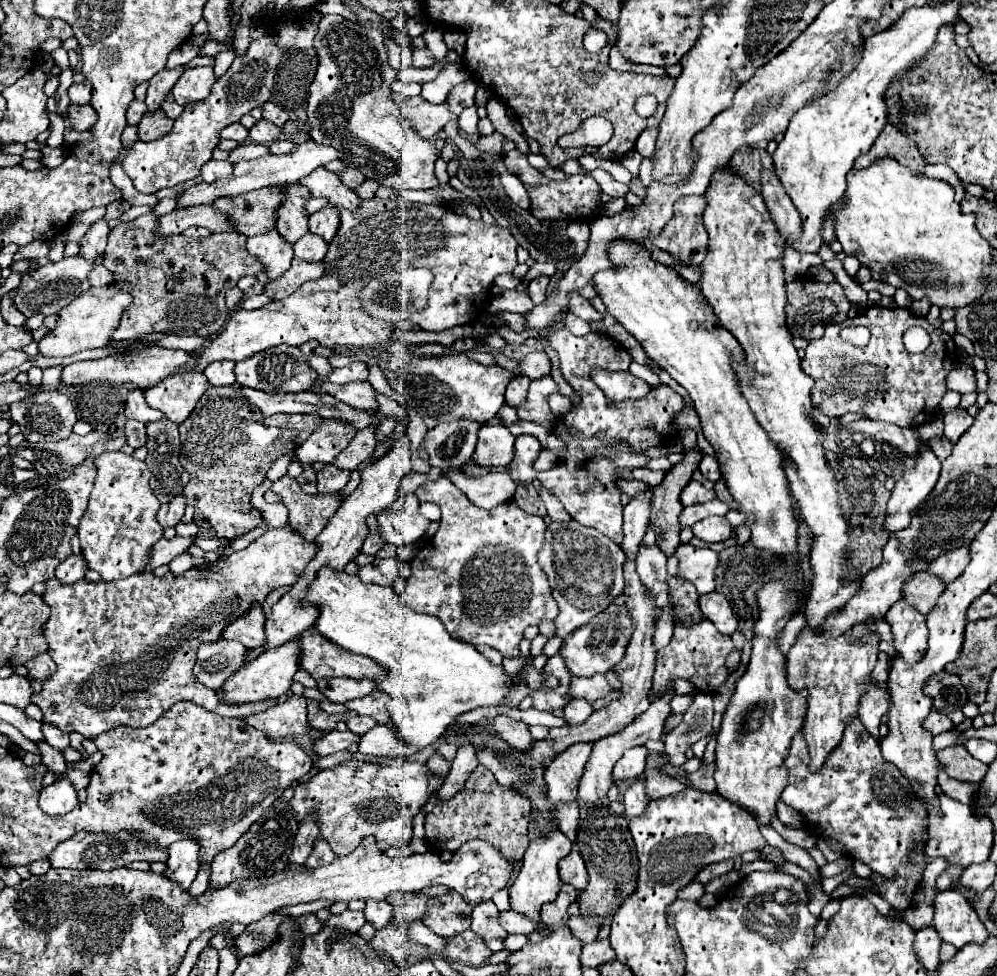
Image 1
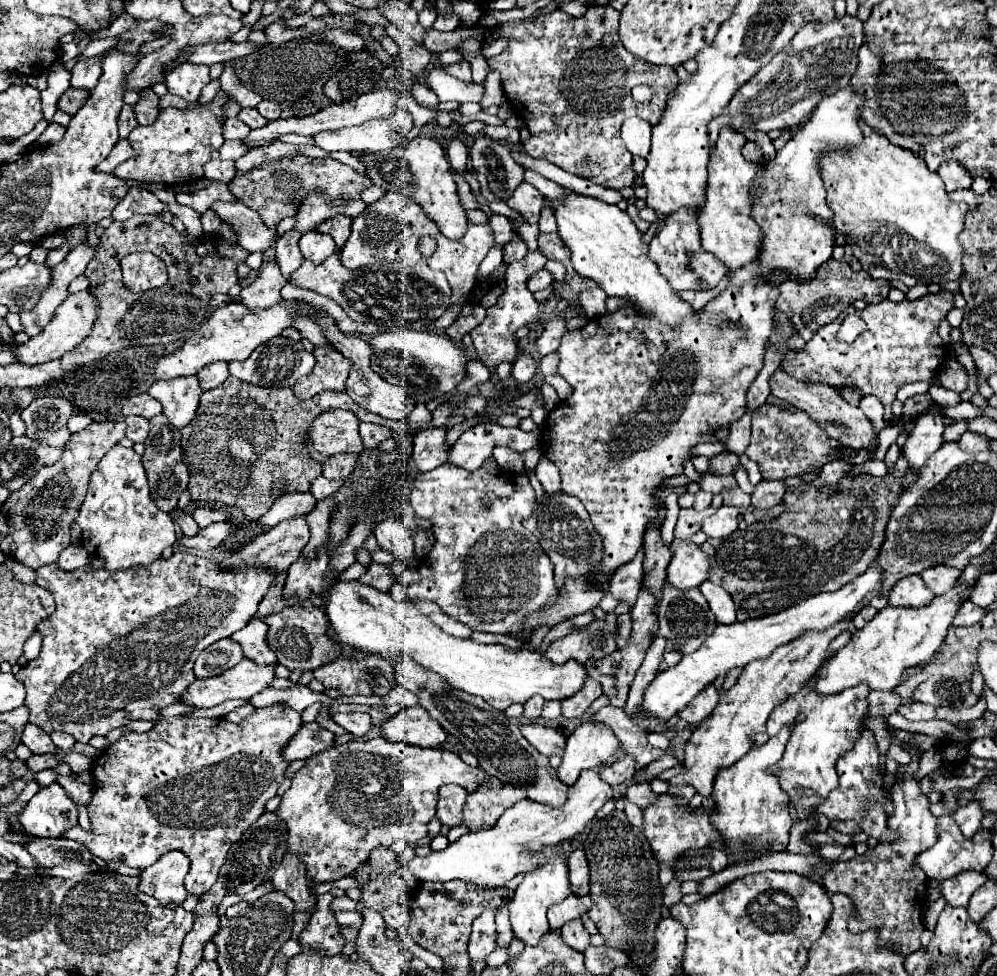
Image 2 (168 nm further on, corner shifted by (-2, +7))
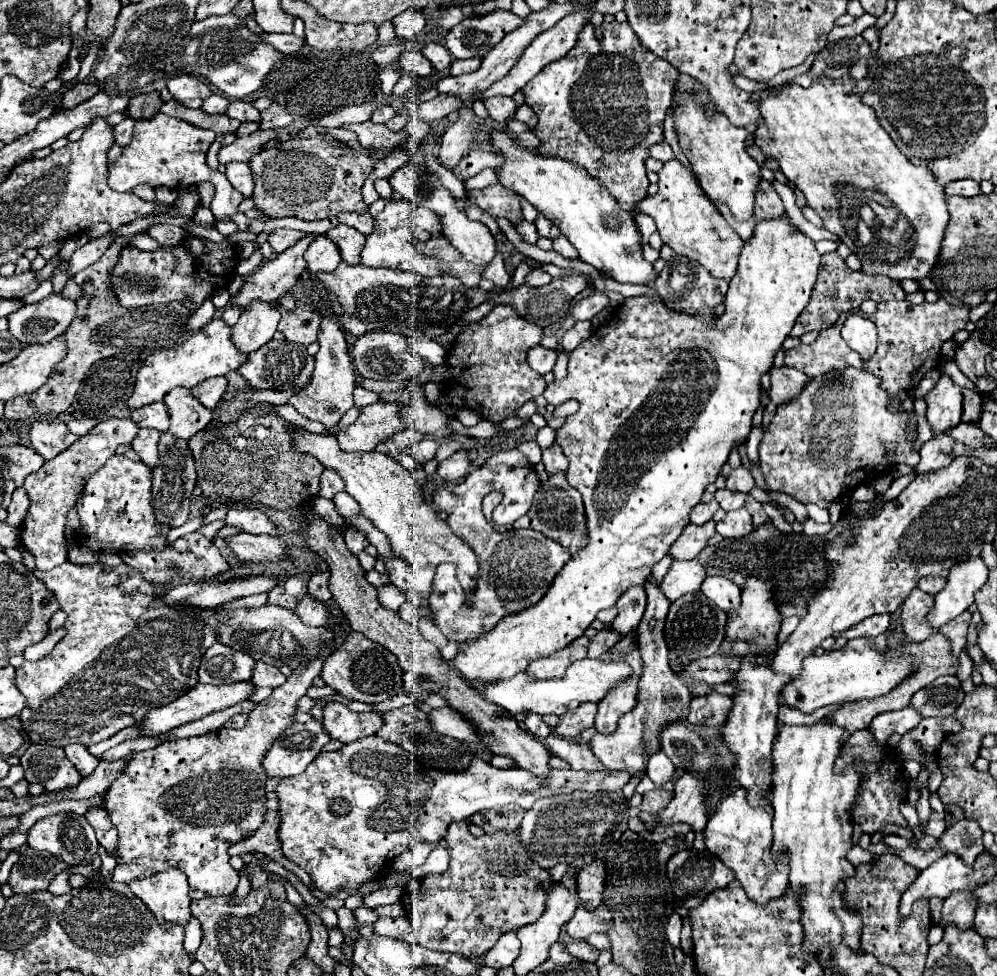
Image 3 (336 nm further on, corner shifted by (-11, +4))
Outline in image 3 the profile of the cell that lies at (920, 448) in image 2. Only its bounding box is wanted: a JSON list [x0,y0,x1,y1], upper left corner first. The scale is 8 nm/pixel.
[927,374,963,432]

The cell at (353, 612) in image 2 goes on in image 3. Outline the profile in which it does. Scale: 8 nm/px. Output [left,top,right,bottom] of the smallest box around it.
[477,660,631,716]

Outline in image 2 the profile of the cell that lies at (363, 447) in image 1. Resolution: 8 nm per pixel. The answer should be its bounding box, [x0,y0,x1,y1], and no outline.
[322,453,360,479]

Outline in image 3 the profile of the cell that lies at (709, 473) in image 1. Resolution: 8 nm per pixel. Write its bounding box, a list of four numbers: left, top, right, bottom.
[727,466,755,494]

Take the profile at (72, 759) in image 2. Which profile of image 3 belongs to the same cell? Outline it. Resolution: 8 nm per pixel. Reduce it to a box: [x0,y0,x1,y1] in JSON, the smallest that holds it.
[19,744,81,792]

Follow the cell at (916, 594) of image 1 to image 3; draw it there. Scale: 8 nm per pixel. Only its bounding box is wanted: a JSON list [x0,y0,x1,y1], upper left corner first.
[901,588,935,642]

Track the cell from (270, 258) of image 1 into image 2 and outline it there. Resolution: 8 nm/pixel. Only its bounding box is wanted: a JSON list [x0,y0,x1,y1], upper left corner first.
[240,257,286,309]

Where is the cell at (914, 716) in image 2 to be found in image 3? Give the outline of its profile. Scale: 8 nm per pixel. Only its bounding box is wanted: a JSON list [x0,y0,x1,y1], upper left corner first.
[869,706,921,747]

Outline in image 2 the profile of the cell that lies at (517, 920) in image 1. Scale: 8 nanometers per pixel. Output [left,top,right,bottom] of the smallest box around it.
[496,905,514,947]

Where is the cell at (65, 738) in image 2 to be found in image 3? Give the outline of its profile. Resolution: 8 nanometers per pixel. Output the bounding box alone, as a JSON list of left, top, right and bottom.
[65,744,99,778]

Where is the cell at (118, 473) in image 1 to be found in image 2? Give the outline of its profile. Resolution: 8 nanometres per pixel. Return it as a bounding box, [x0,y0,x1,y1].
[76,445,176,571]

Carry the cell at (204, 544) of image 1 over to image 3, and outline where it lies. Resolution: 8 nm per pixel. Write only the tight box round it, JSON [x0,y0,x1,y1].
[313,496,345,528]

